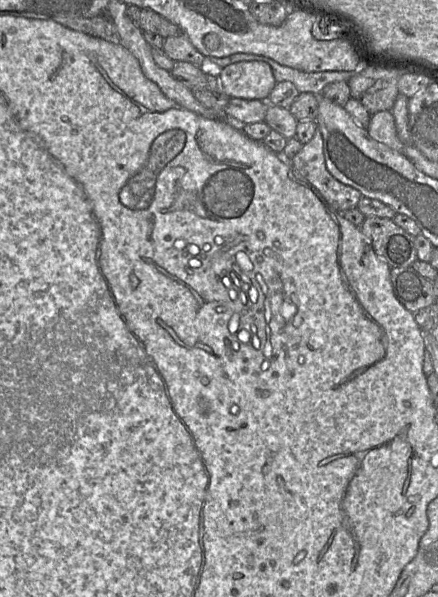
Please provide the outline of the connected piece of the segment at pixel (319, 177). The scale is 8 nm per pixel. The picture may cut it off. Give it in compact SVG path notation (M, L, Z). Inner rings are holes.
M319 127L313 138L303 144L290 163L294 170L312 184L337 211L344 212L357 207L363 195L357 189L338 181L327 170L323 137Z

